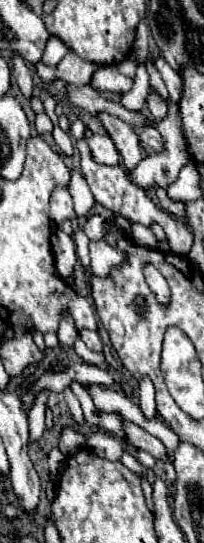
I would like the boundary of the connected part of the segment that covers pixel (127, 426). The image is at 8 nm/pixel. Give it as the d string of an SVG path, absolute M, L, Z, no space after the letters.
M123 419L123 433L125 433L125 443L133 449L143 449L147 453L151 453L155 459L167 459L165 447L161 445L161 441L157 441L153 435L145 433L141 427L137 427L135 423Z

